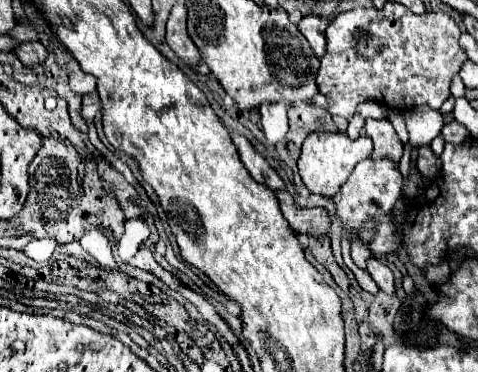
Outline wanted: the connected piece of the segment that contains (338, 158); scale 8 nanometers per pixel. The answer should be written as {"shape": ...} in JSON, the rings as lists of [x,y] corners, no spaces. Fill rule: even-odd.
{"shape":[[[309,133],[303,141],[301,155],[299,155],[299,175],[305,183],[305,187],[311,193],[317,193],[321,197],[335,197],[339,193],[341,183],[349,177],[357,161],[367,159],[373,151],[373,145],[369,137],[349,139],[345,133]]]}

